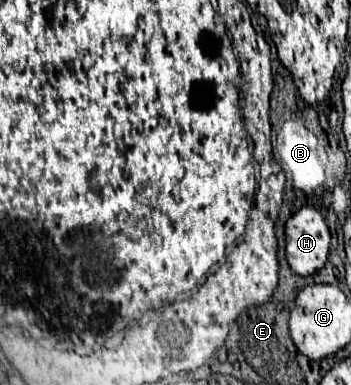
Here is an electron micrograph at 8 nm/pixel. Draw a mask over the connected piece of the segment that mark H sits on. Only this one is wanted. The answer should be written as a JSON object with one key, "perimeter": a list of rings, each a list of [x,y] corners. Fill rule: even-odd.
{"perimeter":[[[313,206],[299,208],[285,222],[285,258],[299,276],[311,276],[325,266],[329,242],[329,228]]]}

